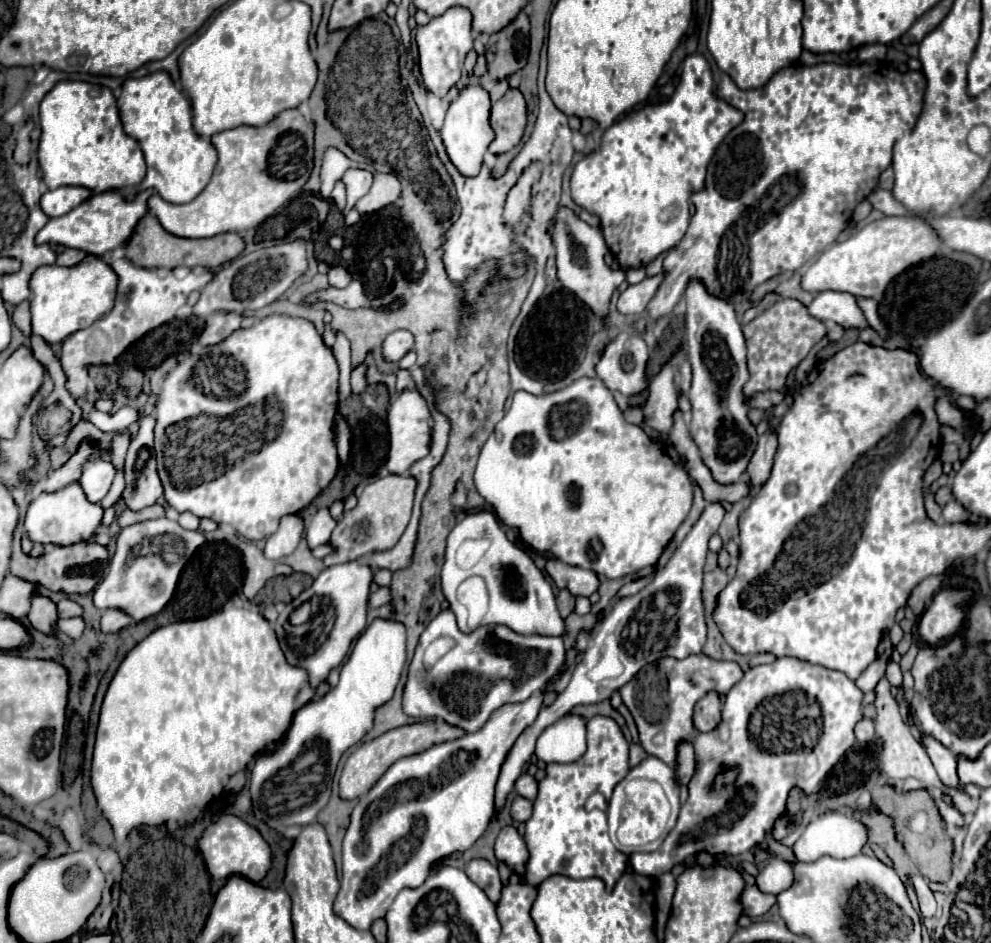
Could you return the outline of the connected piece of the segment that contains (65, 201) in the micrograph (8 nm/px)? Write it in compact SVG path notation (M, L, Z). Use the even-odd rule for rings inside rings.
M58 187L48 189L40 197L40 207L48 217L60 217L72 211L72 207L78 207L82 201L86 201L92 195L86 187Z

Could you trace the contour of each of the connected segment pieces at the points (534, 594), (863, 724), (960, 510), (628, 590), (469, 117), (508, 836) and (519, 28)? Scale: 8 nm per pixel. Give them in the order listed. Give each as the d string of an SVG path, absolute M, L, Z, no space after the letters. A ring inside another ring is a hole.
M488 511L468 513L452 529L452 533L448 535L448 545L446 545L446 557L444 557L444 567L442 567L442 591L450 603L450 609L454 611L454 615L458 619L460 631L464 631L464 633L472 633L472 629L468 627L466 607L460 605L456 599L456 589L470 575L484 577L486 585L488 585L488 593L490 593L490 611L486 613L486 617L482 619L480 626L496 623L496 625L512 627L512 631L516 631L518 635L552 635L552 637L564 637L566 635L566 625L564 625L564 619L558 615L556 599L554 599L554 591L552 591L550 583L544 579L542 571L534 565L534 561L517 545L506 539L505 531L500 529L496 517ZM468 539L488 539L488 549L472 567L460 567L458 549ZM508 571L512 571L512 575L518 577L520 597L512 595L508 589Z
M862 717L860 723L856 725L854 733L860 743L872 743L874 741L874 721L868 717Z
M950 499L950 501L946 503L946 507L942 509L942 515L944 515L944 521L946 521L946 523L970 521L970 513L968 513L956 499Z
M648 575L648 577L644 577L644 579L632 579L632 581L624 583L624 585L620 587L620 591L614 595L614 599L620 599L620 597L624 597L624 595L634 595L636 591L640 591L640 587L644 587L644 583L648 583L648 579L652 579L652 575Z
M474 85L474 87L466 87L460 91L458 99L452 101L446 119L444 119L444 127L440 131L446 153L450 157L450 161L454 163L454 167L464 175L464 177L476 177L480 173L482 167L482 159L484 153L490 145L490 141L494 139L494 131L488 123L488 115L490 115L490 97L488 91L484 91L482 87Z
M504 827L496 839L494 845L494 853L496 859L506 863L506 867L518 875L524 877L526 875L526 863L528 863L528 849L526 843L522 839L522 835L514 829L514 827Z
M520 11L518 17L510 21L502 31L490 35L490 41L486 45L490 79L506 79L526 65L528 35L530 21L524 11Z

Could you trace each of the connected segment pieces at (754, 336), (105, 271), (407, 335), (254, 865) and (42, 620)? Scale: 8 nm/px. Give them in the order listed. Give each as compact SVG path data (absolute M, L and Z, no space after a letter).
M780 299L760 317L752 319L744 327L744 339L748 347L748 371L750 371L750 379L744 385L746 399L750 399L758 391L782 389L790 369L796 367L810 353L810 349L818 345L824 337L826 337L826 323L820 323L820 319L812 319L812 315L808 315L808 307L798 299Z
M88 255L88 259L76 267L44 265L36 269L30 279L30 313L34 333L44 337L46 343L62 343L68 335L90 327L96 319L100 319L100 315L108 315L116 301L116 287L116 273L102 257L96 255Z
M394 331L384 339L384 353L390 361L400 361L414 347L414 339L410 331Z
M222 815L218 819L218 823L212 823L202 839L198 841L198 849L204 857L204 863L208 859L208 871L214 879L228 879L230 875L242 875L252 883L258 883L266 871L270 869L270 847L268 843L262 839L262 835L250 827L246 821L234 817L234 815Z
M36 595L32 599L28 621L40 633L54 635L58 631L58 611L56 611L56 605L48 597Z

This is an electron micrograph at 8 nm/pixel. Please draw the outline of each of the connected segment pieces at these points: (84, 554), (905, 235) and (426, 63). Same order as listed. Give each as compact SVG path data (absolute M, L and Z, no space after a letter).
M76 543L70 547L48 545L44 555L40 555L40 557L32 557L28 553L14 551L10 571L20 579L40 583L50 591L60 591L66 595L72 595L72 593L88 595L96 589L96 583L100 583L100 579L102 579L100 561L108 561L108 559L110 559L108 549L98 543Z
M906 215L906 217L884 217L870 225L866 225L862 231L854 233L842 243L830 245L804 273L802 277L802 289L818 293L826 289L834 291L846 291L854 297L874 297L882 299L886 285L898 277L908 267L926 261L940 253L940 237L932 227L926 223L926 219L918 215Z
M450 7L444 15L432 17L428 25L416 29L415 42L418 47L418 66L422 85L439 97L444 97L460 81L464 59L472 49L472 13L464 7Z

